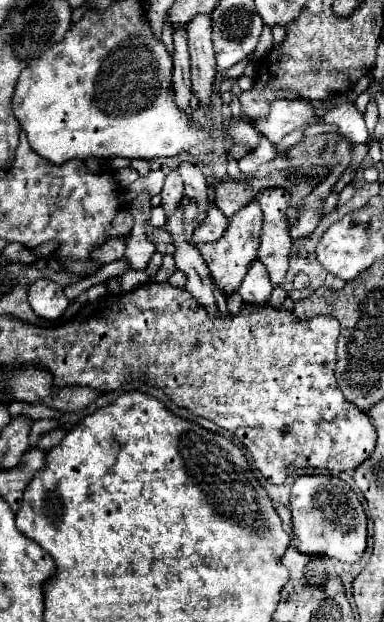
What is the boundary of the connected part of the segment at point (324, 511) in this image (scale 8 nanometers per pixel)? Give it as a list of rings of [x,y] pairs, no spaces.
[[[299,476],[291,488],[291,508],[293,508],[293,534],[297,536],[297,548],[307,554],[323,554],[339,562],[357,562],[367,548],[367,516],[357,498],[357,494],[337,476]]]

